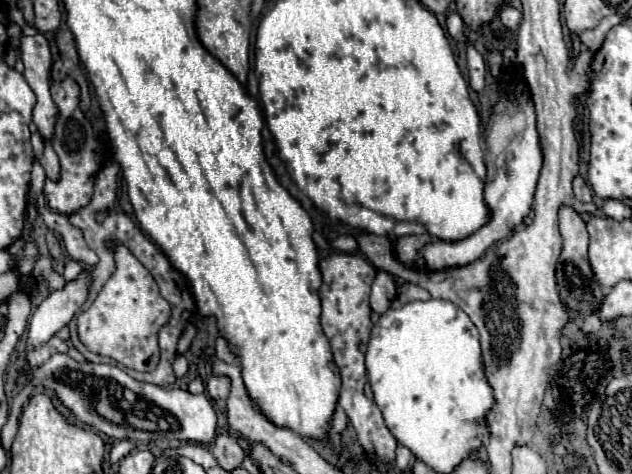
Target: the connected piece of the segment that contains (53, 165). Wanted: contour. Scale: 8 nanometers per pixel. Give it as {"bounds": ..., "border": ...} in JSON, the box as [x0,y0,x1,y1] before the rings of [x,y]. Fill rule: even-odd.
{"bounds":[41,141,59,179],"border":[[[49,141],[45,143],[45,153],[43,153],[41,163],[45,165],[47,177],[57,179],[57,173],[59,173],[59,161],[57,161],[57,155],[55,155],[55,151],[53,151],[53,147],[51,147],[51,143],[49,143]]]}

